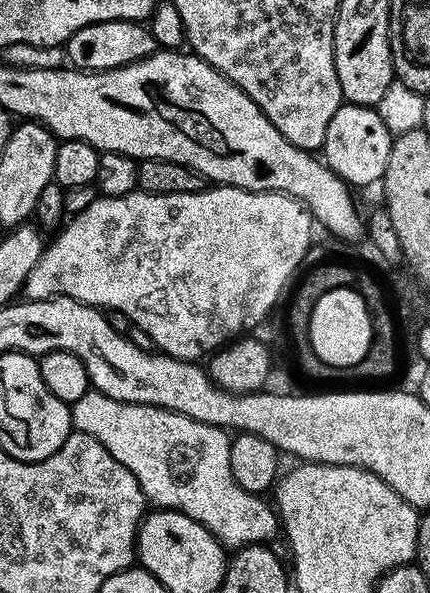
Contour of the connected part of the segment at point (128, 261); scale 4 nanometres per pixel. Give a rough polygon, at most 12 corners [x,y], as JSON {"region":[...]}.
{"region":[[276,191],[95,198],[27,299],[121,310],[199,361],[311,247]]}

